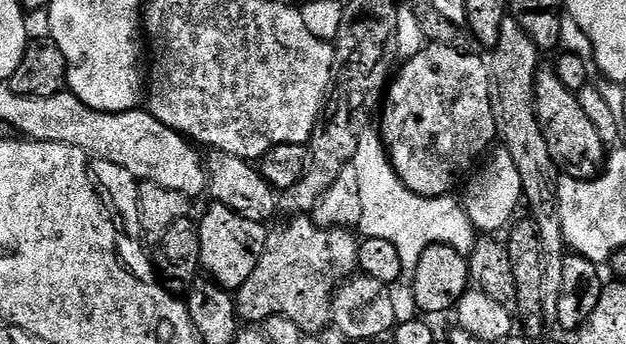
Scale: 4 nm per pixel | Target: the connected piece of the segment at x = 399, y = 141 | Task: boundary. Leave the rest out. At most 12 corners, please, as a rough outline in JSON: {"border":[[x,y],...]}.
{"border":[[425,44],[378,117],[394,171],[447,197],[497,144],[485,58]]}

